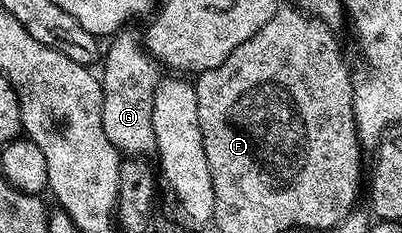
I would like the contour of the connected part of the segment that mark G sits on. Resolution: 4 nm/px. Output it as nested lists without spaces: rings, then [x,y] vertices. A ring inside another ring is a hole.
[[[122,29],[112,36],[103,55],[105,72],[99,75],[103,93],[103,133],[107,133],[107,141],[111,141],[111,145],[115,145],[122,156],[149,157],[157,149],[153,102],[155,89],[163,78],[163,67],[149,54],[142,36],[129,30],[133,29]]]

